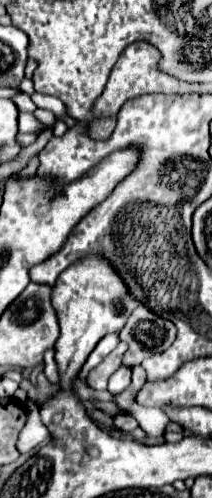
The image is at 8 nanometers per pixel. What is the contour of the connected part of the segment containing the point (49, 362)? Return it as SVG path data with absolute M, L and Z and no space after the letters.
M49 349L45 352L44 355L44 374L47 377L47 379L55 384L59 385L59 373L58 373L58 367L54 358L54 350Z

